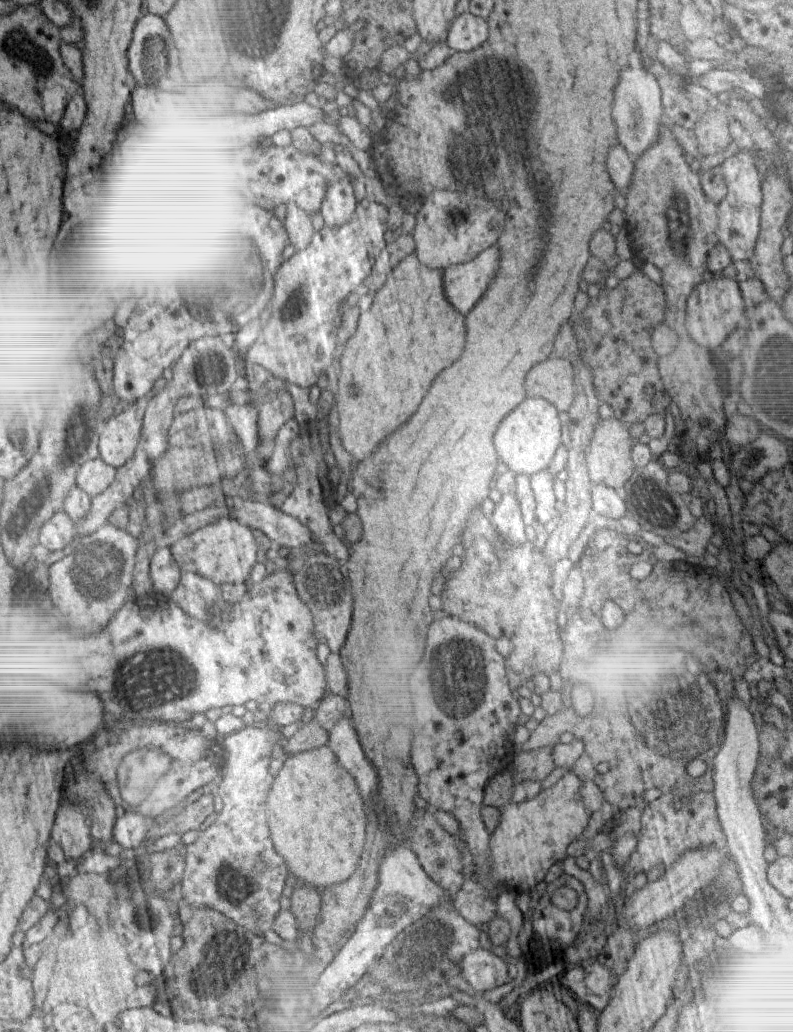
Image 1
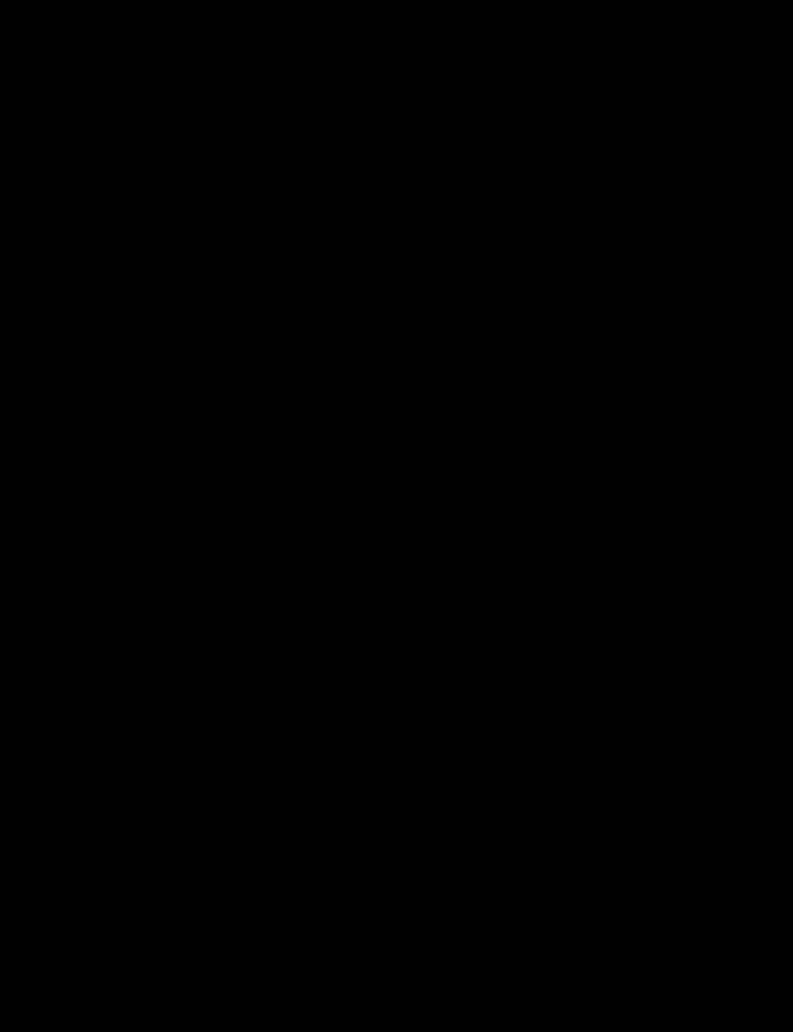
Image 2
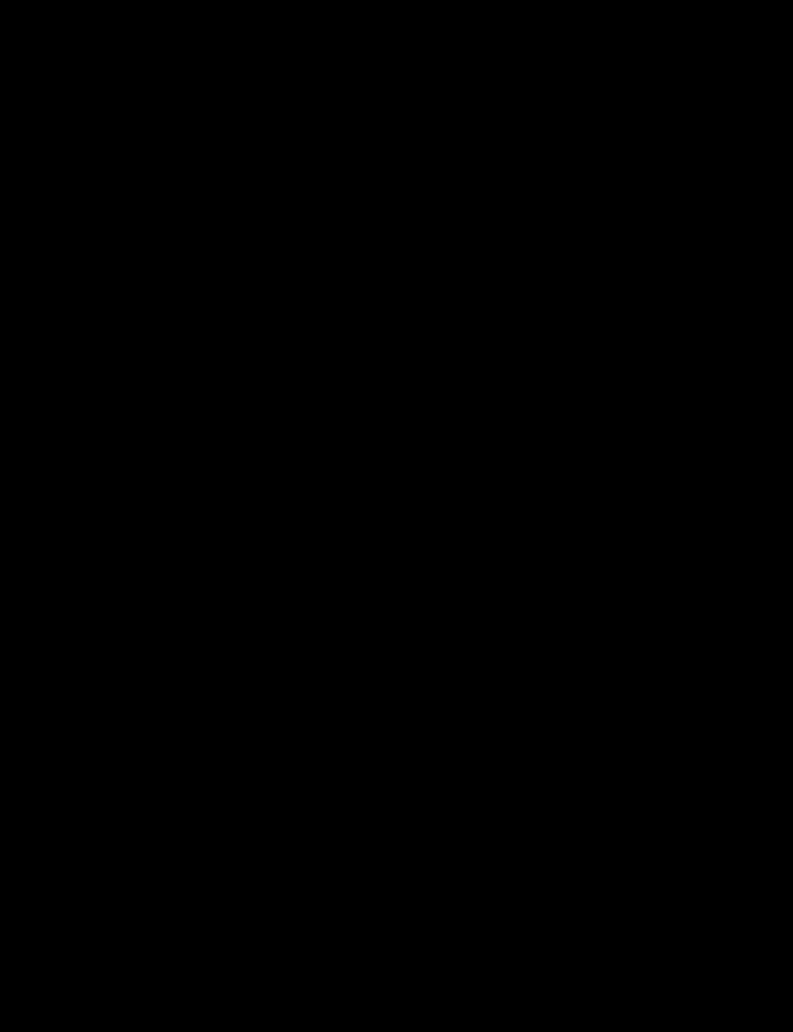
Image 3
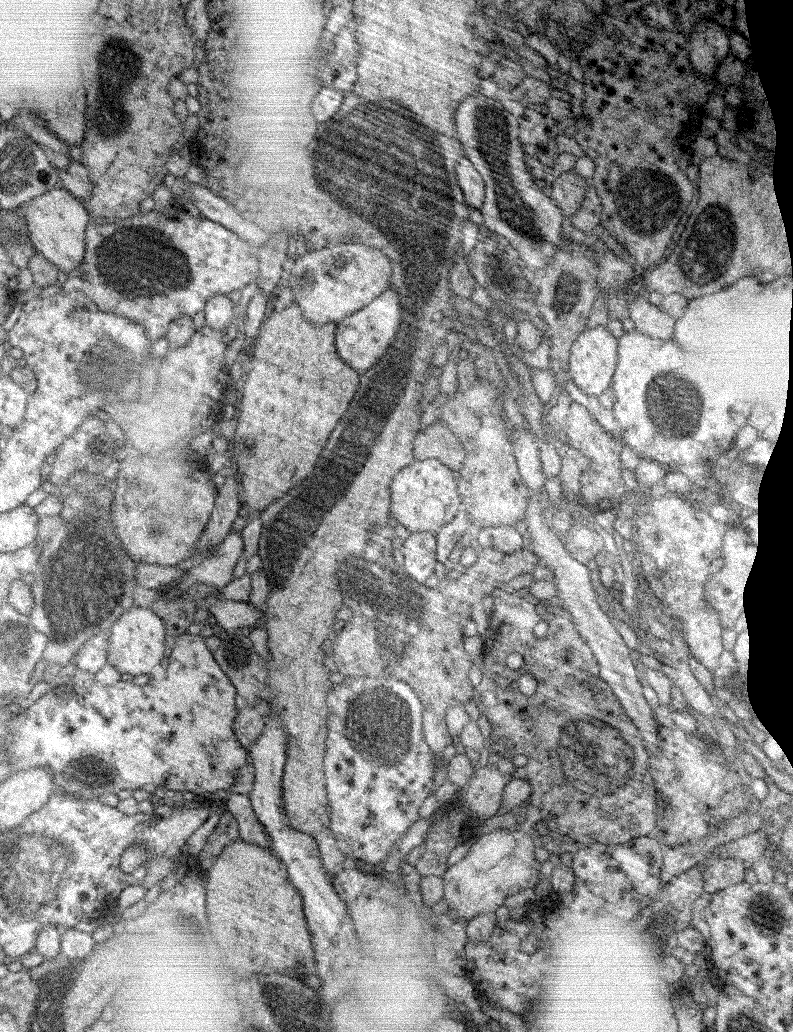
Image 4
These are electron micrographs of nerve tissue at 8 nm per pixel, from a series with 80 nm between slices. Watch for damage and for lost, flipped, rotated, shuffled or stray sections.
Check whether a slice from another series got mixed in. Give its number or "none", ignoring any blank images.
none

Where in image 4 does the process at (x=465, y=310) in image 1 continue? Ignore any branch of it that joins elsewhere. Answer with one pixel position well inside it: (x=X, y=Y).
(x=362, y=339)

